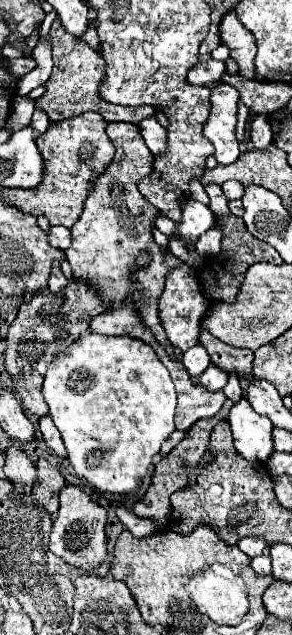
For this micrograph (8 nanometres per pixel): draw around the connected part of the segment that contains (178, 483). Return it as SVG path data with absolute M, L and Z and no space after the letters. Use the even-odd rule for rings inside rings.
M227 401L227 403L223 405L223 409L221 409L215 417L197 421L197 423L187 431L185 439L183 439L169 455L165 455L165 457L155 465L155 475L153 475L153 479L151 479L151 487L147 489L145 497L143 497L139 503L135 503L135 507L133 507L133 513L135 513L135 515L139 515L139 517L143 517L143 519L153 519L159 529L163 529L163 527L167 525L167 519L169 519L169 515L171 515L171 501L169 501L169 497L173 495L173 491L185 489L185 487L189 485L189 473L193 473L193 471L197 469L201 457L203 457L205 451L207 451L209 435L211 435L213 427L215 427L219 421L227 419L229 407L231 407L231 401Z

